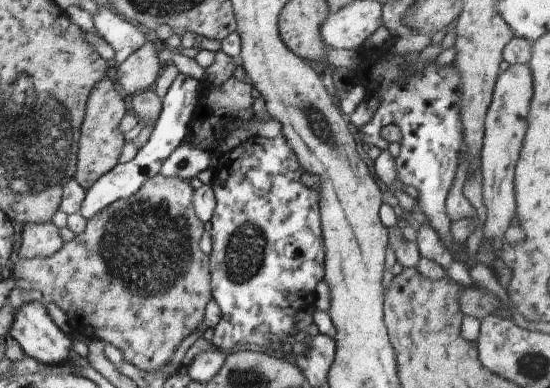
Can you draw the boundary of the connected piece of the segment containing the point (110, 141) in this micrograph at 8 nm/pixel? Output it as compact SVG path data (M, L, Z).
M101 78L88 93L84 116L80 125L78 136L78 150L76 151L76 166L74 167L73 179L84 189L91 187L97 179L117 165L117 157L124 141L118 127L123 114L125 104L123 94L116 84L109 78Z

